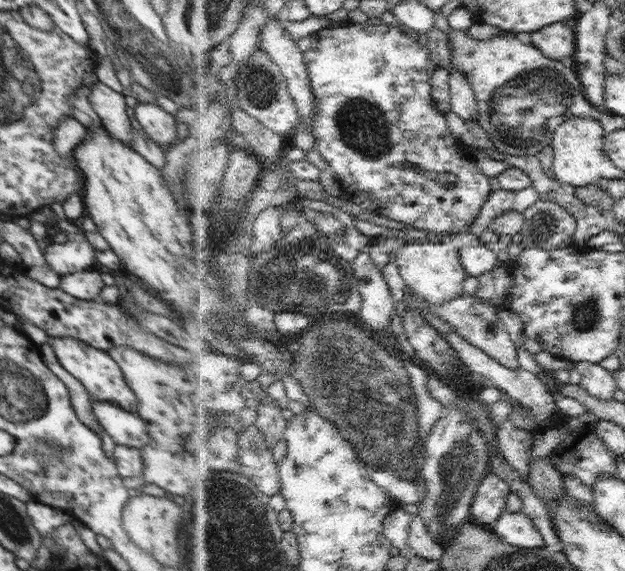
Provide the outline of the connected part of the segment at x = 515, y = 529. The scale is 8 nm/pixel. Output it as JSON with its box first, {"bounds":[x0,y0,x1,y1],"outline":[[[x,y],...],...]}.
{"bounds":[492,511,547,549],"outline":[[[507,511],[501,519],[492,524],[493,531],[502,535],[510,544],[525,549],[540,549],[547,547],[545,537],[533,523],[527,513]]]}

